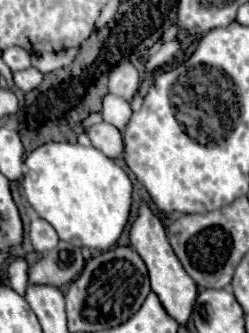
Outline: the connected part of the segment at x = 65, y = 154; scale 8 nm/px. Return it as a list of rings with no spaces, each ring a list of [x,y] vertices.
[[[48,142],[38,146],[24,160],[22,188],[24,188],[24,196],[28,204],[36,210],[40,218],[44,218],[46,222],[54,226],[60,240],[80,248],[88,246],[100,252],[114,248],[130,218],[132,182],[126,176],[126,172],[118,164],[114,164],[114,160],[98,152],[94,146],[84,148],[80,144],[70,144],[70,142]]]

